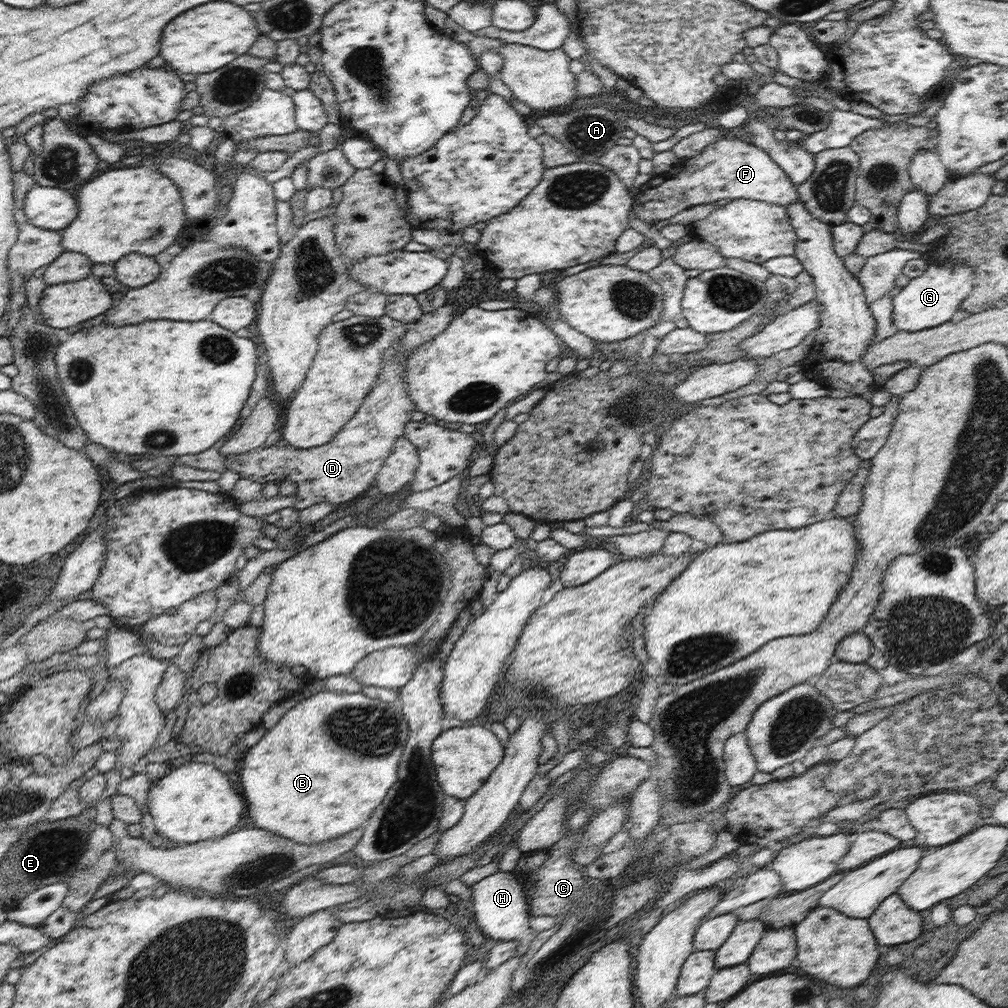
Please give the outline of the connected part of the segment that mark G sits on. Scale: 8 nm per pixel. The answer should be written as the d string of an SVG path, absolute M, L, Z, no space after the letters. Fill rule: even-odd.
M931 262L924 274L909 281L893 299L893 321L895 328L908 332L934 328L951 320L962 301L972 292L975 274L969 264L941 266Z

